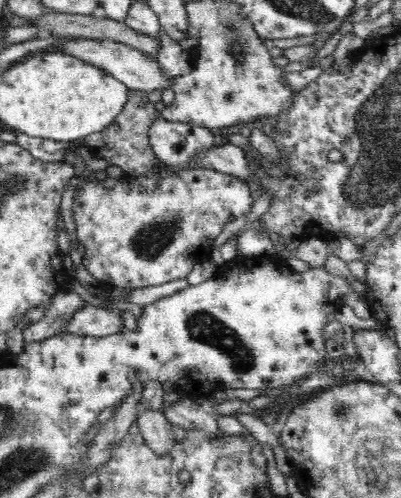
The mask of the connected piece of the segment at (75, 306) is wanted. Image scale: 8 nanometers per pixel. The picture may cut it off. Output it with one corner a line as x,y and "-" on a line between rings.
73,290
59,292
54,296
52,305
45,311
45,316
38,322
30,323
23,330
23,347
62,334
64,325
72,319
72,315
87,305
88,303

